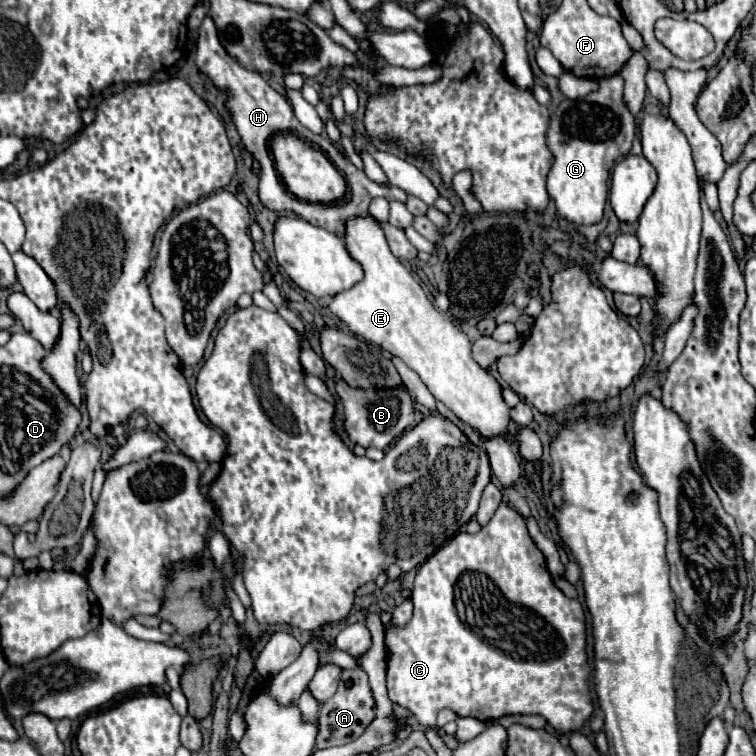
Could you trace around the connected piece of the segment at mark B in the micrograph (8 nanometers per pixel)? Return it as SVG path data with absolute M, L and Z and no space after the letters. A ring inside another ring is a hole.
M337 380L337 394L341 396L345 406L345 428L349 432L349 438L355 444L361 444L363 448L373 446L373 448L385 450L387 446L391 446L391 442L397 436L401 436L415 422L413 400L401 388L365 392L359 388L349 388L349 384L345 384L343 380Z

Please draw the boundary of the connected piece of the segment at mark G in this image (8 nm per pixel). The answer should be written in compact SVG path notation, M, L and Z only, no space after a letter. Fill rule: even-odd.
M619 74L599 80L599 88L579 100L563 100L551 118L547 132L549 150L555 156L547 176L547 192L559 216L577 224L595 224L603 218L607 182L619 156L629 154L635 138L635 118L623 102L623 78Z

